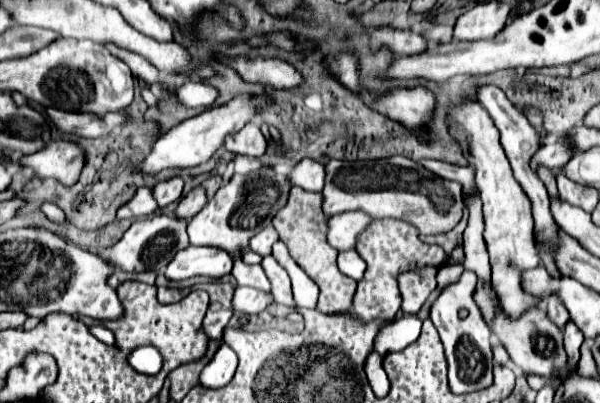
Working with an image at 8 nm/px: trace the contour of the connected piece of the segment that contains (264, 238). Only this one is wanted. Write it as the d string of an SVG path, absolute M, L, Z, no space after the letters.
M269 225L261 233L257 233L249 245L251 245L251 251L255 251L259 255L271 255L271 247L275 241L277 241L277 231L273 229L273 225Z

